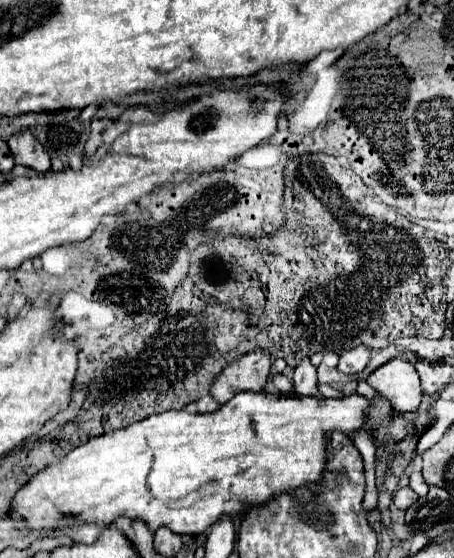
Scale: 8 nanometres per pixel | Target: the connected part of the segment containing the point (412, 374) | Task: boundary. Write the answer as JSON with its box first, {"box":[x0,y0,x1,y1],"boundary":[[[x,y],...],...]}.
{"box":[367,357,421,413],"boundary":[[[393,357],[379,369],[375,369],[369,377],[367,383],[385,399],[391,401],[391,407],[399,413],[415,411],[421,403],[421,383],[415,367],[401,359]]]}

